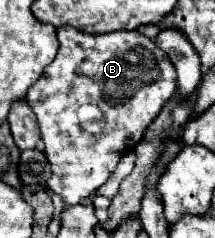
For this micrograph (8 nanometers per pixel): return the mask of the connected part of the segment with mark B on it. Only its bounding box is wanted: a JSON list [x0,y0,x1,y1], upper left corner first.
[25,25,175,209]

